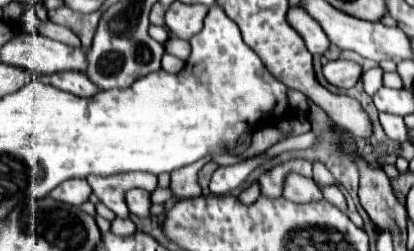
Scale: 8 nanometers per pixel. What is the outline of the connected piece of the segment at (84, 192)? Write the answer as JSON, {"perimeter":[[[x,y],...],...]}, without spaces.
{"perimeter":[[[66,180],[50,192],[52,198],[58,198],[60,202],[66,202],[72,206],[84,204],[90,198],[90,194],[92,194],[92,188],[86,180]]]}

